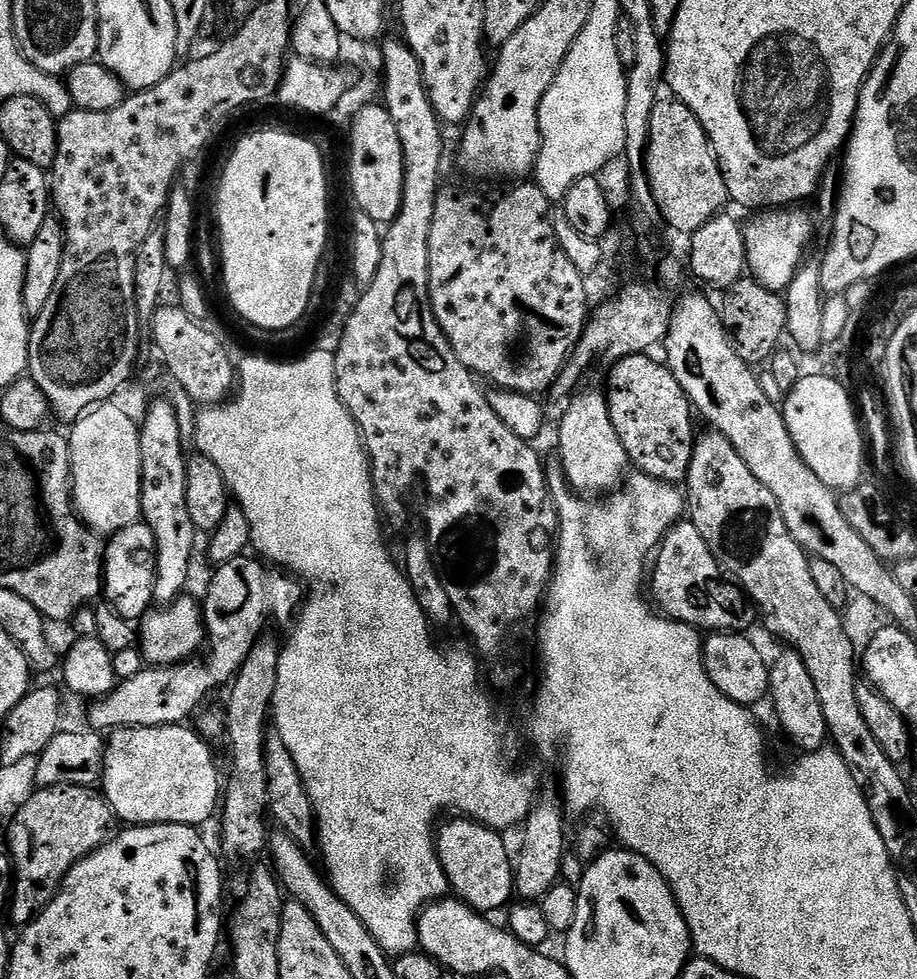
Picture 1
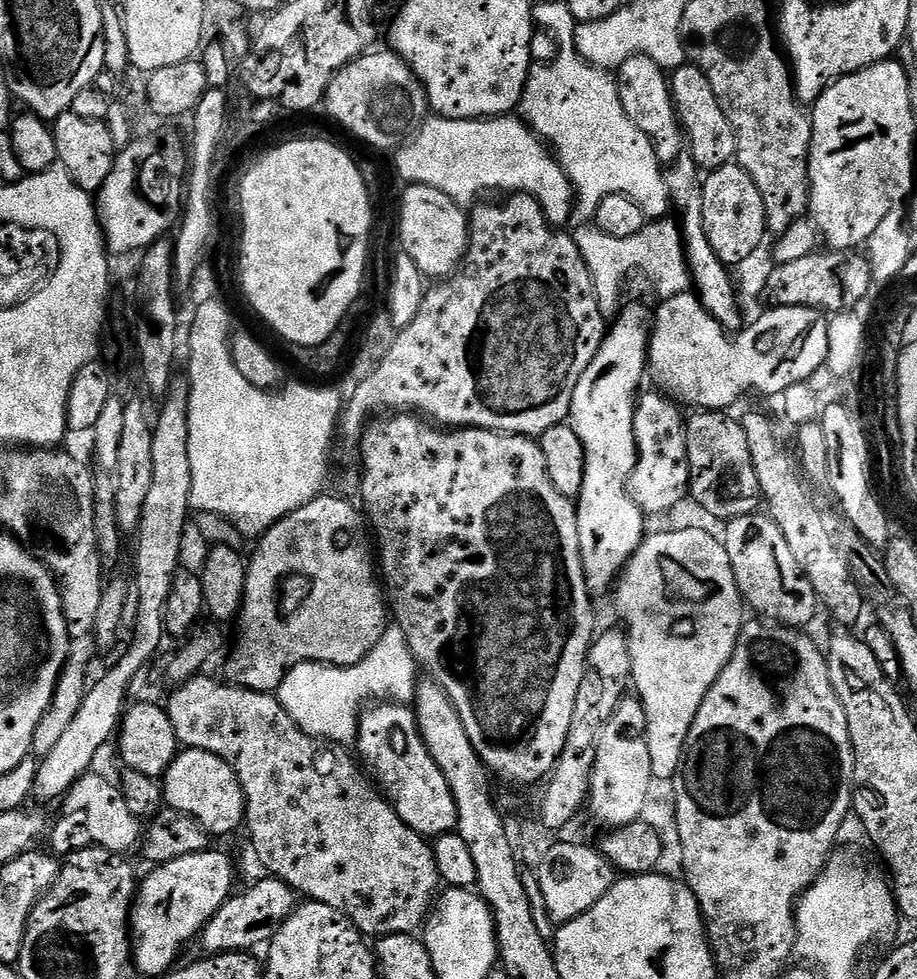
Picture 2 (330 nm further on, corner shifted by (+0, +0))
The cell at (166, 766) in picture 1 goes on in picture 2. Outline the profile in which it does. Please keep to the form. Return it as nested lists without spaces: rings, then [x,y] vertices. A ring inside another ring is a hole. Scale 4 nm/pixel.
[[[184,748],[177,751],[174,762],[162,777],[164,804],[188,812],[213,837],[228,836],[236,827],[245,823],[244,795],[234,770],[222,758],[206,750]]]

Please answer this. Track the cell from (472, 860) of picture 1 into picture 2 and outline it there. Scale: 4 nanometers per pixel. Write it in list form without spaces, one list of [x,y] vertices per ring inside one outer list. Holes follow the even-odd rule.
[[[391,702],[373,703],[360,717],[359,744],[363,763],[370,772],[372,767],[371,775],[394,805],[398,818],[402,818],[410,830],[425,838],[456,832],[458,806],[454,794],[434,758],[430,758],[430,750],[424,744],[411,707]]]

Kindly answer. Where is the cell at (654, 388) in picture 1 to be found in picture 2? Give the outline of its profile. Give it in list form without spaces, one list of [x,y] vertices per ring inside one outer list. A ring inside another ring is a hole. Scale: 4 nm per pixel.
[[[696,410],[687,417],[688,430],[688,465],[690,466],[690,482],[688,491],[693,500],[704,512],[717,516],[721,522],[732,520],[736,516],[751,516],[761,507],[762,497],[758,486],[758,474],[754,474],[754,462],[750,458],[750,446],[746,443],[746,434],[742,430],[740,420],[728,415],[724,410]]]

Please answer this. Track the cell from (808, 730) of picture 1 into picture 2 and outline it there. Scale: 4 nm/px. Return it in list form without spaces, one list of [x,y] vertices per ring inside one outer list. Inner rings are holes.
[[[736,516],[727,521],[725,528],[728,529],[722,535],[722,543],[745,605],[756,611],[753,613],[763,614],[767,619],[790,628],[803,629],[808,626],[804,624],[815,618],[818,609],[814,586],[810,586],[806,574],[802,574],[802,566],[798,566],[790,545],[786,538],[782,538],[782,530],[778,530],[771,516]]]

